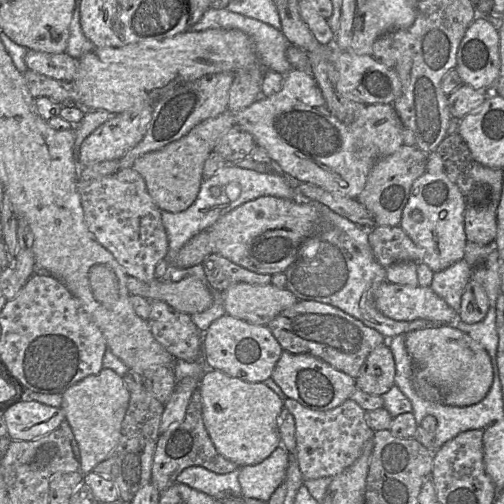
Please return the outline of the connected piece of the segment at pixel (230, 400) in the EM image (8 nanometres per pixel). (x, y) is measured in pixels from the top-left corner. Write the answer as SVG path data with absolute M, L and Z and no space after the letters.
M207 368L199 379L204 426L219 454L239 467L258 464L282 445L279 420L283 400L263 382L251 383L228 376L219 370Z

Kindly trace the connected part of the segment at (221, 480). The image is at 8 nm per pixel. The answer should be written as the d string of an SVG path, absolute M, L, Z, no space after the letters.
M189 466L179 473L176 482L215 497L225 491L241 493L238 475L239 469L218 474L202 466Z

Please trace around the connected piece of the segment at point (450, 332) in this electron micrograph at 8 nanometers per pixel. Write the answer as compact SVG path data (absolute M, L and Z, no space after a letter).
M433 325L404 334L405 346L413 363L413 373L441 392L441 402L449 406L471 406L482 401L493 383L491 358L484 347L454 325Z

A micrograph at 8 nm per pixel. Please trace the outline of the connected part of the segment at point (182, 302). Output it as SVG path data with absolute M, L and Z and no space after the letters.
M128 276L127 289L130 294L165 302L188 315L205 311L213 302L208 286L195 276L185 277L179 282L155 279L150 283Z

